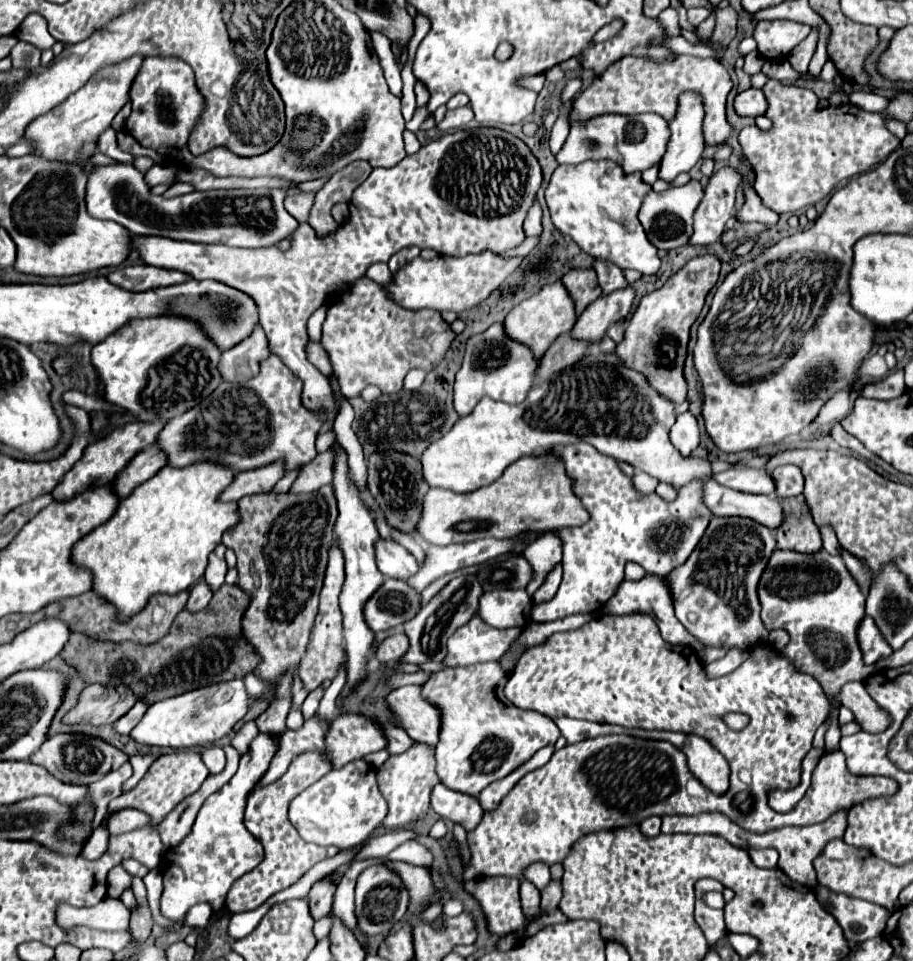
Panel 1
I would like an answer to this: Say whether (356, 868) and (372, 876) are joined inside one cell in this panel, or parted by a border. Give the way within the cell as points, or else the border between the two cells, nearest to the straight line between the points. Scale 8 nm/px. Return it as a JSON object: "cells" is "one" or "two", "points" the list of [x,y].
{"cells":"two","points":[[368,939],[357,927],[357,918],[354,912],[354,890],[357,877],[367,867],[382,863]]}

